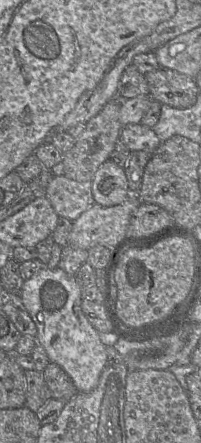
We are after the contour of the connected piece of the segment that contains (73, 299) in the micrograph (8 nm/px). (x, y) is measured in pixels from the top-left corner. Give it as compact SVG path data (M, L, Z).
M45 266L24 281L19 295L37 327L36 340L45 349L50 362L58 364L70 376L79 393L94 390L107 361L106 345L102 342L100 333L82 312L82 289L76 283L75 277L68 275L59 267L50 269Z

